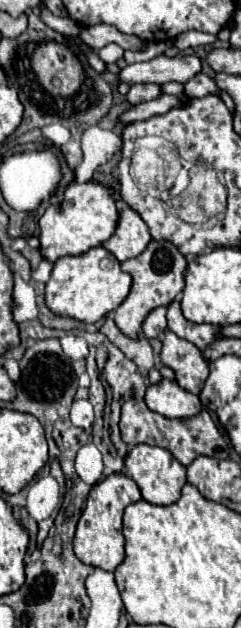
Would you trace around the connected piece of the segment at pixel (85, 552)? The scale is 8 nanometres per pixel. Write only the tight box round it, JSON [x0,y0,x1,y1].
[74,474,142,572]

